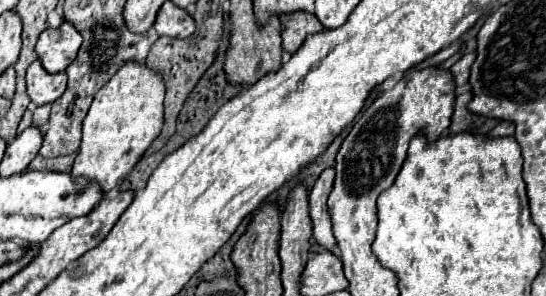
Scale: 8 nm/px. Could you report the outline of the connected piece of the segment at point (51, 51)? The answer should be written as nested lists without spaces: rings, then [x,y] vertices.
[[[64,21],[58,29],[42,31],[36,43],[36,53],[46,71],[62,73],[68,67],[68,63],[76,59],[80,43],[80,33],[74,29],[72,23]]]

